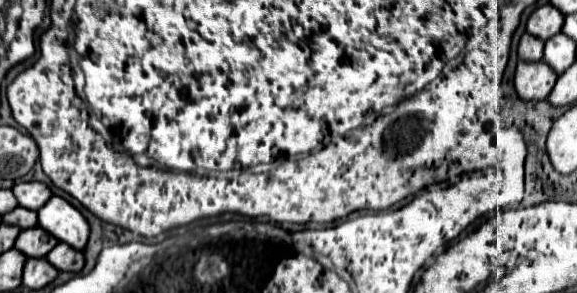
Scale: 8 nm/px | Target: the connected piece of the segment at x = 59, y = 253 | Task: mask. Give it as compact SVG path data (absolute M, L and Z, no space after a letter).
M59 243L47 257L45 257L53 267L57 267L59 271L71 271L71 273L79 273L83 269L83 253L69 247L67 243Z

